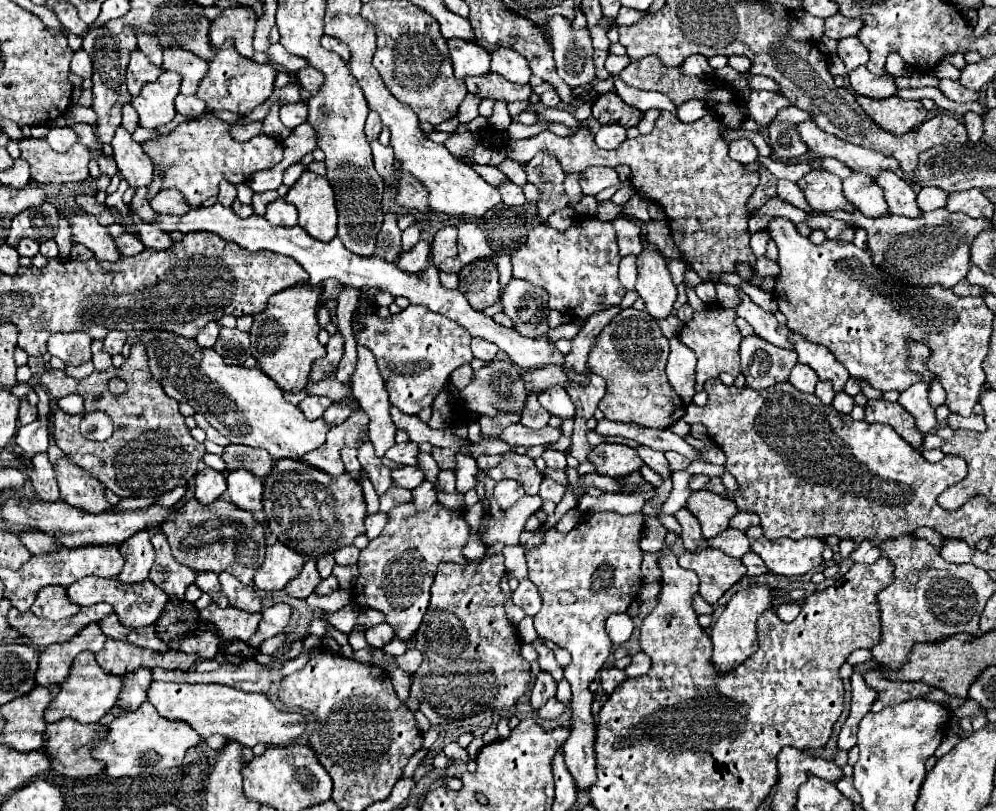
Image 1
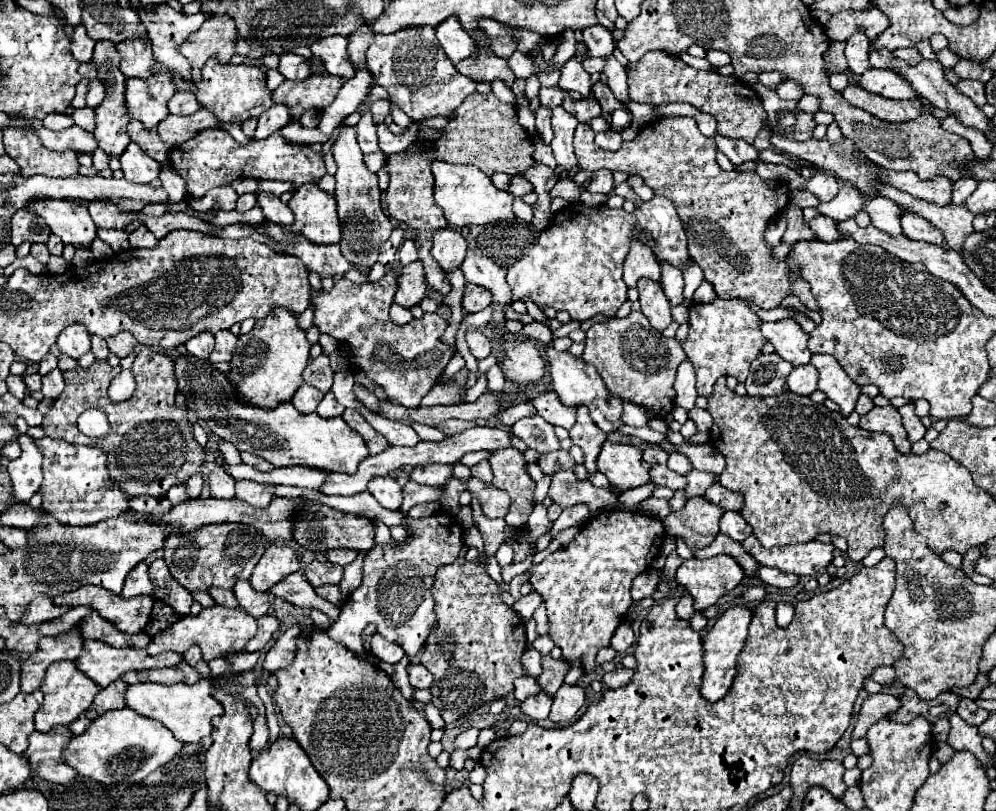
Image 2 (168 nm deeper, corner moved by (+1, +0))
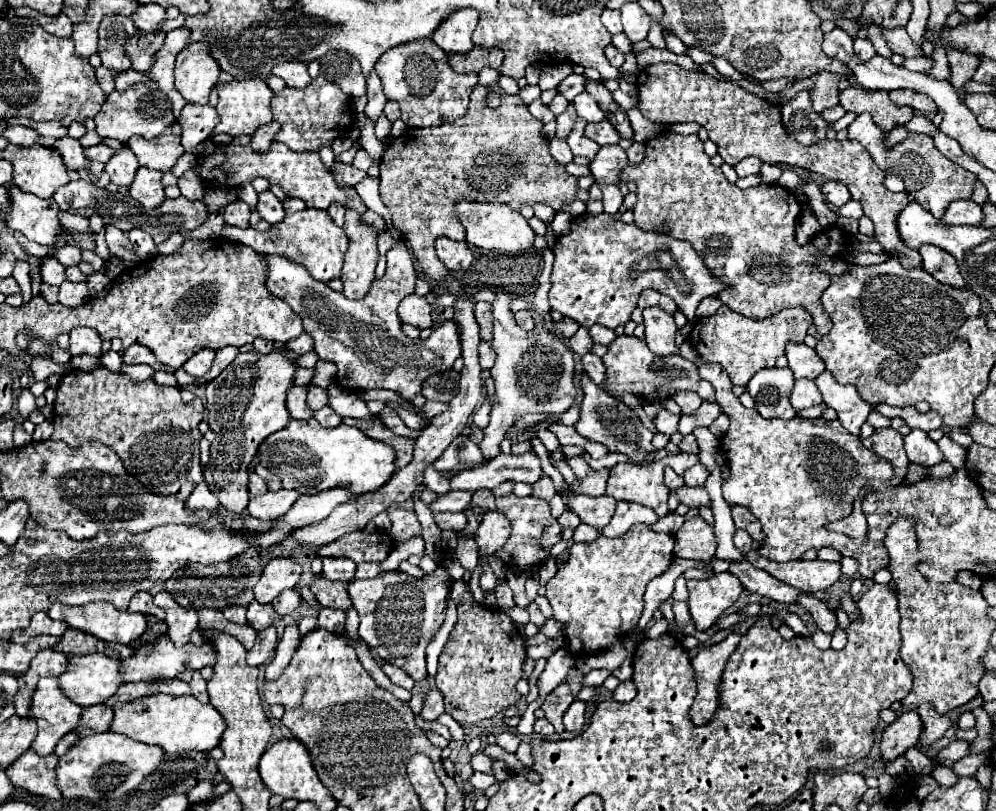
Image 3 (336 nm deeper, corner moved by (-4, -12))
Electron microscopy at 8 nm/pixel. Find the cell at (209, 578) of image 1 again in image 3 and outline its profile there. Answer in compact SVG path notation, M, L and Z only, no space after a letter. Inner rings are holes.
M228 606L222 610L224 616L230 620L230 622L236 622L236 624L246 624L246 608L244 606Z

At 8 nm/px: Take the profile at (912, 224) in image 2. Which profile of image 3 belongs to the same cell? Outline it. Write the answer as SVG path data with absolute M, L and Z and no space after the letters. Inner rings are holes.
M920 246L920 256L922 256L922 264L924 270L928 270L938 282L948 284L948 286L956 286L956 288L964 288L964 278L960 274L960 268L956 266L956 258L952 258L952 254L948 254L946 250L940 250L938 246Z

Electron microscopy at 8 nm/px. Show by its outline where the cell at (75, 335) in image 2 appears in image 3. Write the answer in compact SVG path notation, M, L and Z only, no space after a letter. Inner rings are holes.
M74 328L70 332L70 354L72 356L82 356L82 354L100 356L100 346L102 346L102 340L98 332L92 328Z

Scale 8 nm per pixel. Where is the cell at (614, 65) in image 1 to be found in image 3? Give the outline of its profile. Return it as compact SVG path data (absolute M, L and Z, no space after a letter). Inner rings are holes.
M570 74L568 78L562 80L562 84L560 84L560 94L562 94L566 100L572 100L576 94L584 92L584 82L586 82L584 76L580 76L580 74Z

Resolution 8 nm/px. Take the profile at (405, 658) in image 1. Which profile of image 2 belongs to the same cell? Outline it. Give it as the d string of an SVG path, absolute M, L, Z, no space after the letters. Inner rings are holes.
M411 664L407 672L409 672L409 682L413 688L431 688L433 674L423 664Z

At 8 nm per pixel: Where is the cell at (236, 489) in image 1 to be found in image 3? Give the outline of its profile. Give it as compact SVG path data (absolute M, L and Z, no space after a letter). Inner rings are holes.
M278 490L278 492L264 492L260 496L250 498L248 504L248 514L258 518L258 520L274 520L278 516L284 516L288 508L292 508L292 504L296 502L300 494L296 490Z

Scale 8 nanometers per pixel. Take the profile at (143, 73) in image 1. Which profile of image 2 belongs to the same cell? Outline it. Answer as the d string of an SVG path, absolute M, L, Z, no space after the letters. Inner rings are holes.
M147 36L143 38L127 38L117 44L119 56L121 56L121 72L129 78L149 78L151 66L155 62L151 40Z

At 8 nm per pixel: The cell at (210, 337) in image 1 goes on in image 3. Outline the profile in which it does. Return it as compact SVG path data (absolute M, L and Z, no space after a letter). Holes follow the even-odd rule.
M200 350L200 352L196 352L188 362L184 362L184 370L190 374L190 376L204 376L208 370L210 370L210 366L212 366L212 362L214 362L214 356L216 356L216 352L214 350Z

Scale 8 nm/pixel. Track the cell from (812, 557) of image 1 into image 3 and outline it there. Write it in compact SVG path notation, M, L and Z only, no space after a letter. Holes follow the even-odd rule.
M750 550L746 554L746 560L758 568L768 572L770 576L782 580L784 584L790 584L802 592L816 592L816 590L828 590L840 576L842 566L840 562L822 562L822 560L792 560L786 564L772 562L768 558L762 558L756 550Z

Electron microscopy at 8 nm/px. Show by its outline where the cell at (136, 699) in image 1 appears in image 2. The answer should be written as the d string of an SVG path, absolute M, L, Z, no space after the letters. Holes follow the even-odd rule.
M115 680L93 698L93 710L97 710L97 714L103 714L107 710L123 708L123 690L127 690L127 684L123 680Z

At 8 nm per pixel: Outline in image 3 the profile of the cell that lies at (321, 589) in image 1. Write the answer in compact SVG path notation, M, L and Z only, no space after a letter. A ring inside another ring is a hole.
M322 608L320 614L318 614L318 624L316 628L323 628L324 630L330 630L334 634L342 632L344 630L344 610L332 610L332 608Z

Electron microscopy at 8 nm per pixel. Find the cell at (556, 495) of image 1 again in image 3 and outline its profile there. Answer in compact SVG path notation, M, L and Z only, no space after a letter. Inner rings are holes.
M568 494L566 506L568 510L576 512L584 524L590 524L594 528L604 528L614 514L616 500L610 496L588 498L584 494Z

